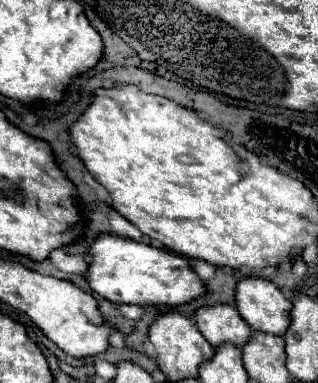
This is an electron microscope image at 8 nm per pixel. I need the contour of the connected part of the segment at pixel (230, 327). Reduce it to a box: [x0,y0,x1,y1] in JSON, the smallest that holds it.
[195,304,253,348]

